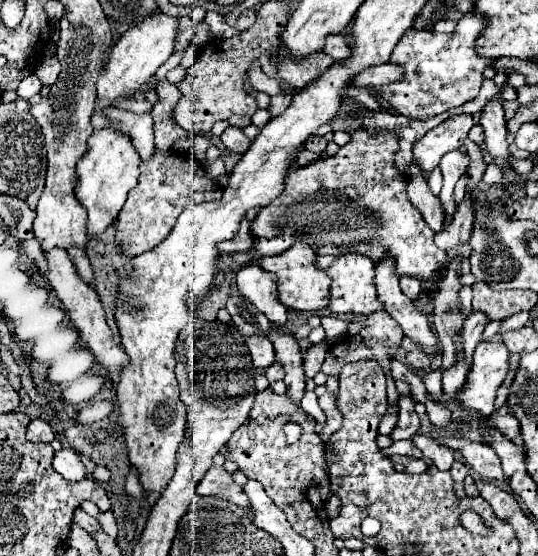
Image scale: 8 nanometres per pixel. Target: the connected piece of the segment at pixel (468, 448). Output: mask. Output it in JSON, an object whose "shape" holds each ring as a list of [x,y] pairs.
{"shape":[[[440,437],[440,443],[452,447],[454,451],[460,451],[464,463],[470,463],[482,479],[506,481],[506,475],[502,475],[498,455],[494,455],[494,451],[490,451],[490,447],[486,447],[484,443],[472,443],[460,437]]]}

